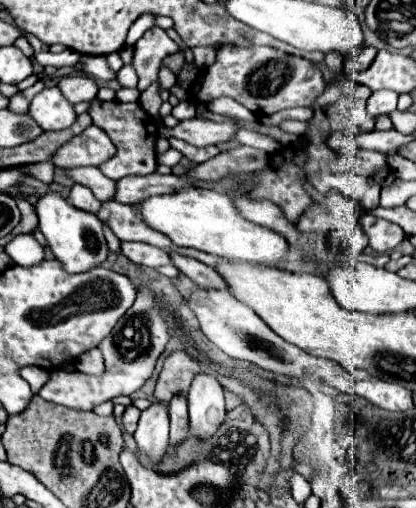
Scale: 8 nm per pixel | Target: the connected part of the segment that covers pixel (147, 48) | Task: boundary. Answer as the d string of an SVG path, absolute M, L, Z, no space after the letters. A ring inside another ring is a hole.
M149 28L135 44L133 62L135 62L137 76L139 76L137 90L143 92L151 82L155 82L157 74L159 74L161 60L169 54L179 52L179 50L181 50L181 46L177 42L173 42L165 30Z

